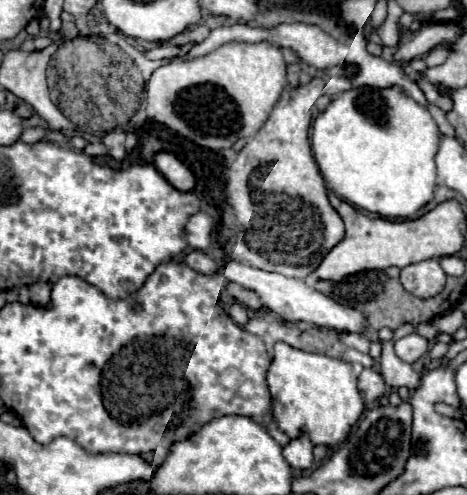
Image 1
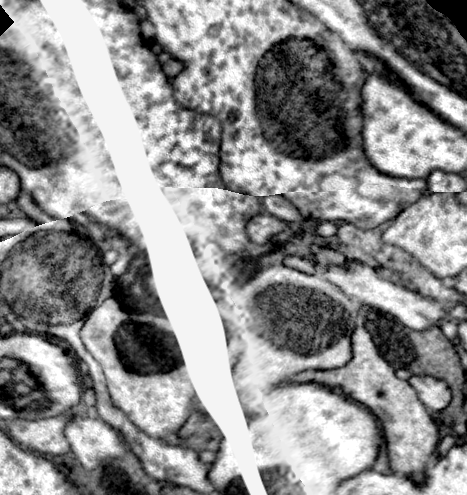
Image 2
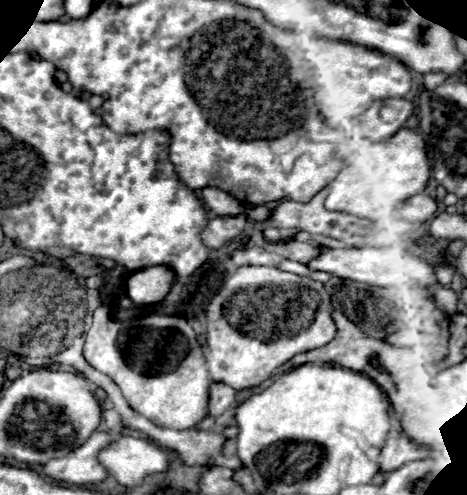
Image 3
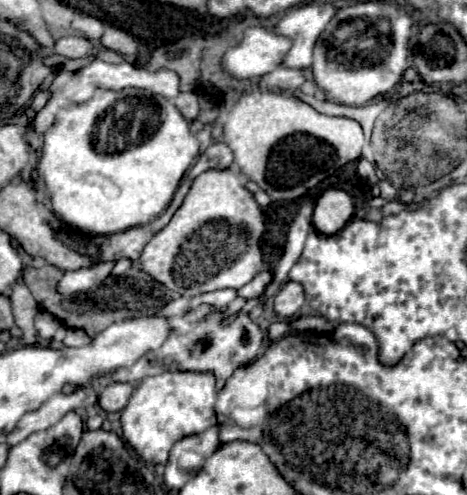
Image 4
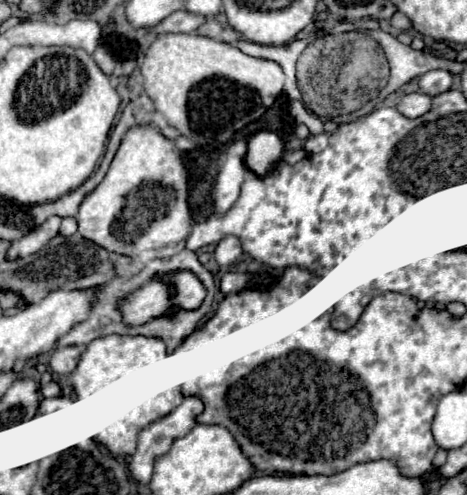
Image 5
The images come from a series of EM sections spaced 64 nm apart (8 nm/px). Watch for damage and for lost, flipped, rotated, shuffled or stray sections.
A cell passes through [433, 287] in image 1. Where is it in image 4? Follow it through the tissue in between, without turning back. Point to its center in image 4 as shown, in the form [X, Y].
[73, 282]

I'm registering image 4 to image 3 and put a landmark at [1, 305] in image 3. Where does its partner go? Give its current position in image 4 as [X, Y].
[454, 128]

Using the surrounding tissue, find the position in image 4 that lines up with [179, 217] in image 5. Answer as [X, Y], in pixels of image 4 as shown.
[242, 265]

